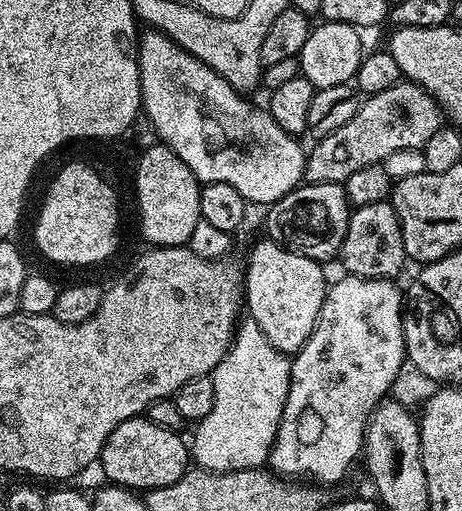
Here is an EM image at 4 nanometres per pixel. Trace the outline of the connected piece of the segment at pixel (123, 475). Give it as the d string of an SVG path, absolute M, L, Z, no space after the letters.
M147 416L131 418L106 440L98 459L98 466L104 469L109 483L114 486L127 486L130 490L147 492L174 484L190 469L190 446L179 438L175 429L168 429L154 423Z

